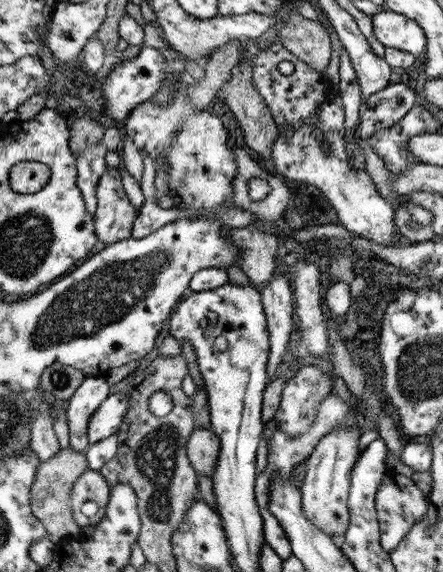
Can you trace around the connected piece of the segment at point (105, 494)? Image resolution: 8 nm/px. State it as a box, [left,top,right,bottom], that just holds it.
[70,469,111,530]

